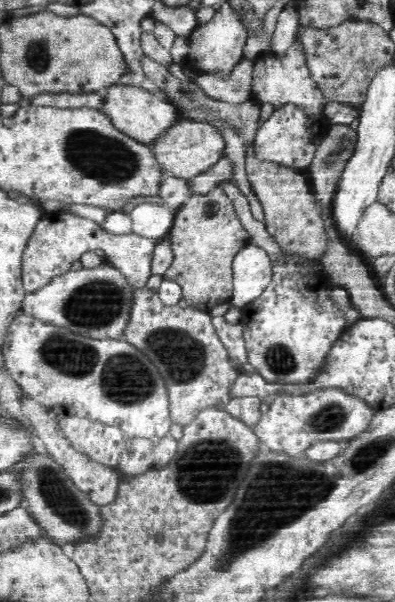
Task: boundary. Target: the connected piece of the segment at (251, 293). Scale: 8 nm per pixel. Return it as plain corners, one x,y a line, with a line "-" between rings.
248,244
234,257
233,260
232,297
230,304
234,307
247,309
249,304
258,299
270,283
273,275
273,262
266,251
256,244

